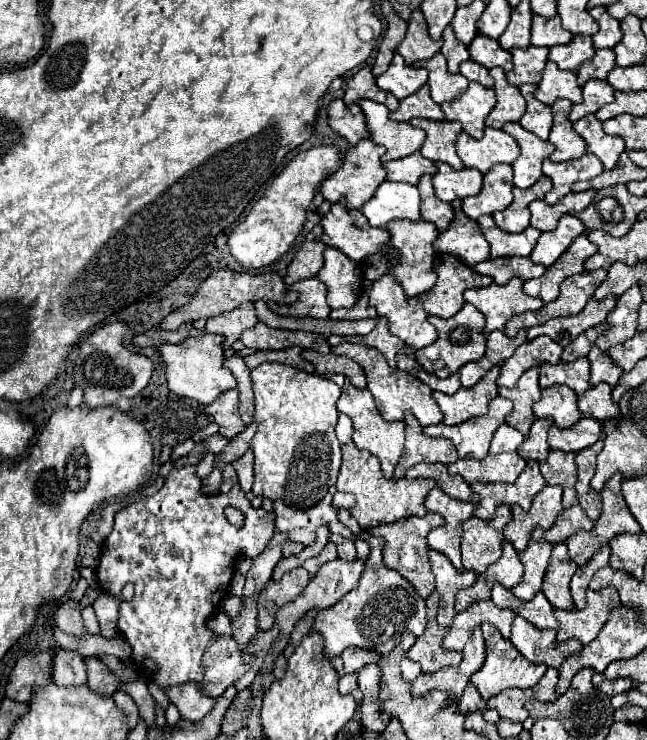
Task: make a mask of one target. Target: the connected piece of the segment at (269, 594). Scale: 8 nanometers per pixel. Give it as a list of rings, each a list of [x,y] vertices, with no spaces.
[[[294,568],[282,576],[282,580],[270,580],[258,596],[258,628],[270,630],[276,610],[292,602],[306,588],[310,576],[304,568]]]

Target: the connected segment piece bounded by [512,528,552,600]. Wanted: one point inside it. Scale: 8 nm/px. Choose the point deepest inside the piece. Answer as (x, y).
(535, 558)

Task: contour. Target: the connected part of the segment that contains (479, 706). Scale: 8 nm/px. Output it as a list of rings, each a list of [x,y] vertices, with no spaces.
[[[468,684],[466,694],[462,696],[458,708],[460,708],[460,712],[470,712],[470,708],[474,708],[476,712],[482,712],[482,710],[486,710],[486,700],[478,694],[474,684]]]

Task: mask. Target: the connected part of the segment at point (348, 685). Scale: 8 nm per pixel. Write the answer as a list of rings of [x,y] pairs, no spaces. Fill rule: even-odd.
[[[344,674],[340,678],[340,692],[342,694],[352,694],[358,688],[358,676],[356,674]]]

